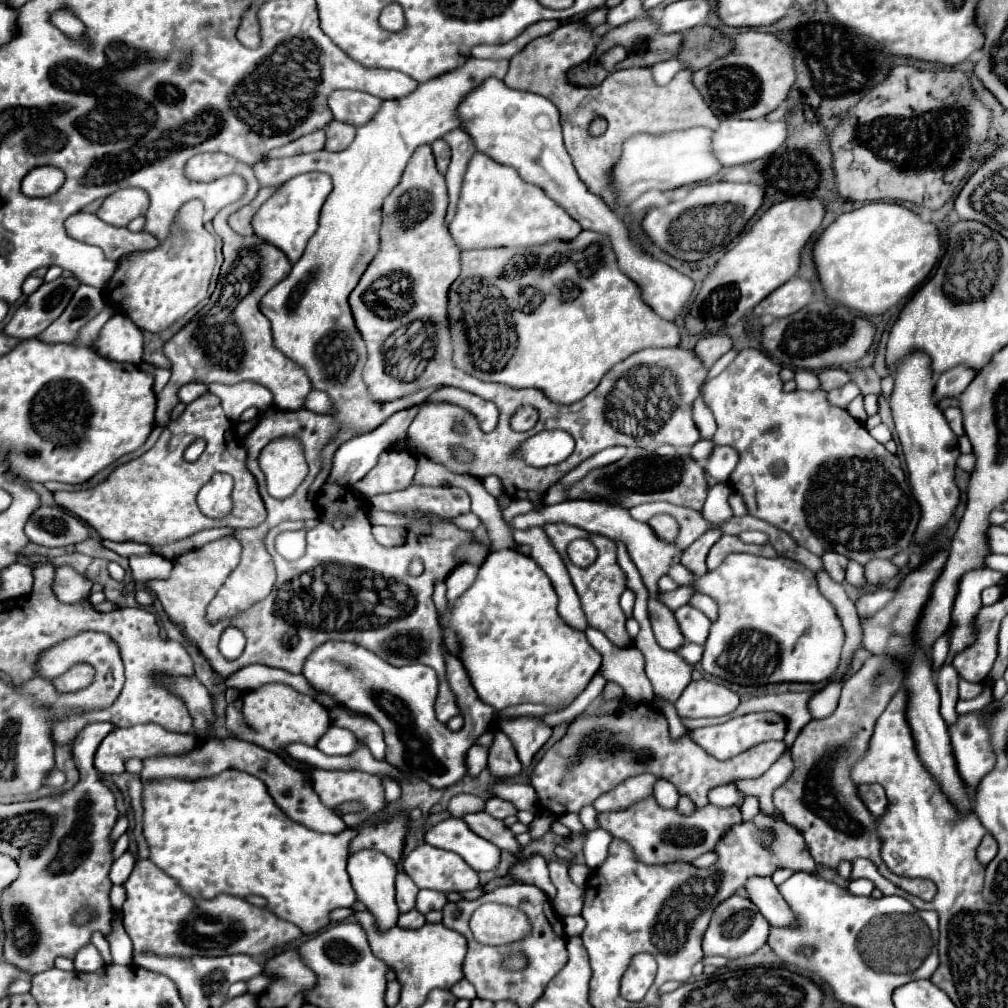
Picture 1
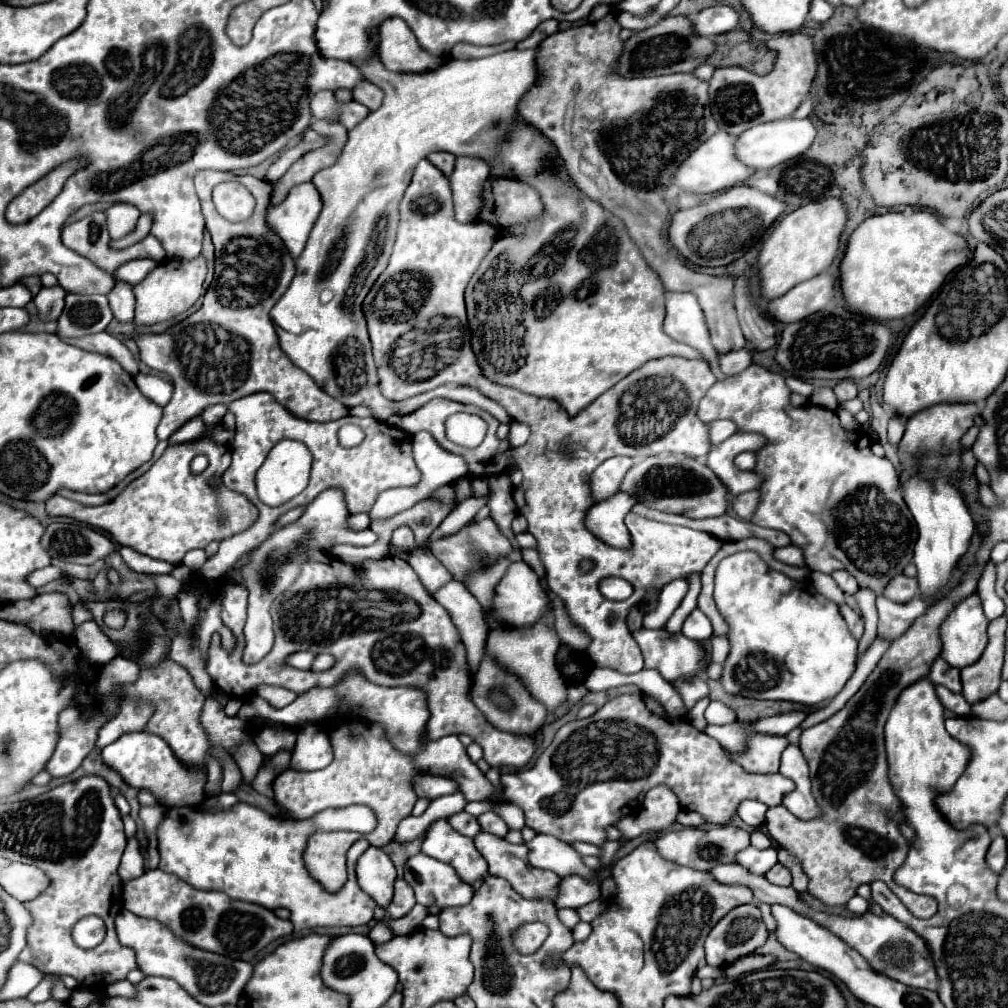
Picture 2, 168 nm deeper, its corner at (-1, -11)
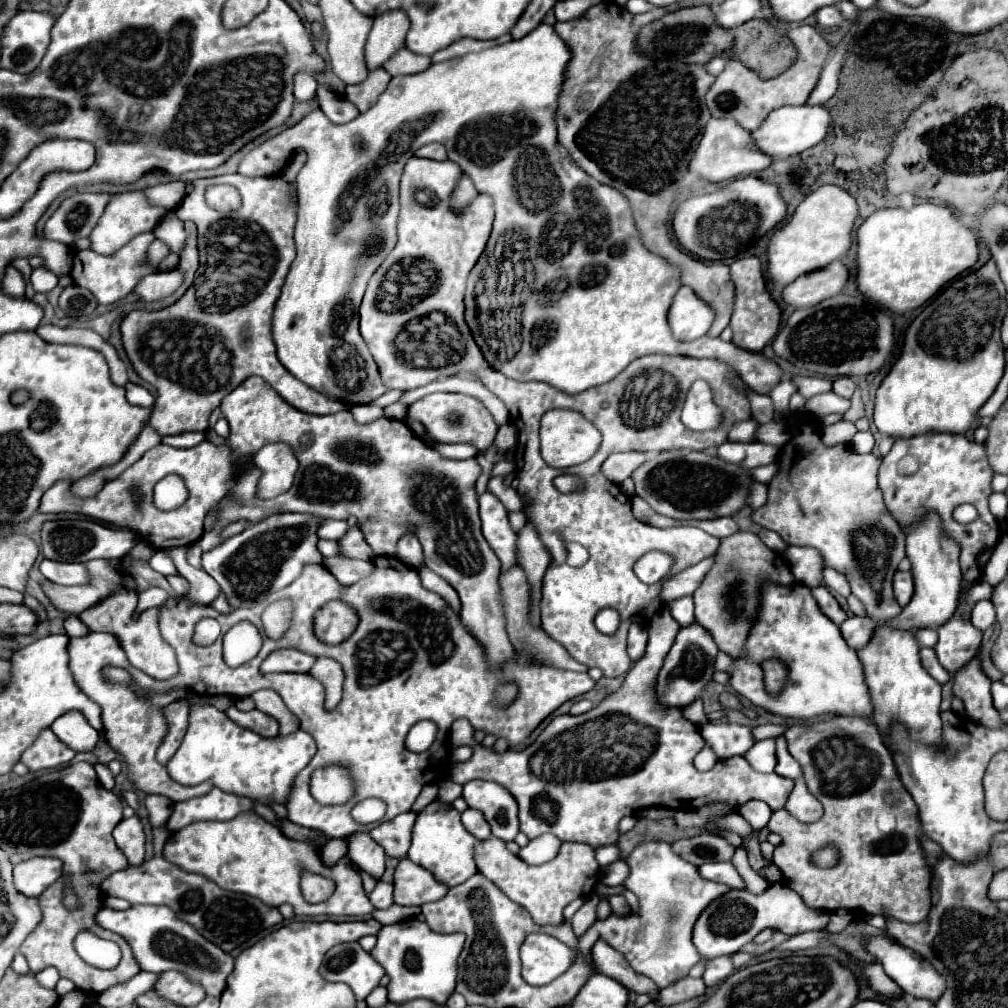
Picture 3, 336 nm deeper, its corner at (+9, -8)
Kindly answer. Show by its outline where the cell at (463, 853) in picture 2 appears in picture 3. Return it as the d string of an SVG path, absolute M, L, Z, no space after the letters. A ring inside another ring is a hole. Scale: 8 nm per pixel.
M438 799L430 803L426 809L422 809L416 817L414 829L412 829L412 845L408 851L408 859L424 869L428 869L436 881L454 887L464 883L468 877L476 873L476 863L474 863L474 845L476 837L472 837L462 821L460 813L452 805L444 805Z

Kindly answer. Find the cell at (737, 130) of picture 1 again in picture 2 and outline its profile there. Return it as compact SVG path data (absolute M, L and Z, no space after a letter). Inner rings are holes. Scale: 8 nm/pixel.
M792 118L774 120L774 122L758 124L754 128L748 128L746 132L742 132L734 142L734 154L748 168L768 170L768 168L774 168L774 166L802 154L814 142L814 136L816 136L814 124L808 118L804 118L804 120L792 120Z

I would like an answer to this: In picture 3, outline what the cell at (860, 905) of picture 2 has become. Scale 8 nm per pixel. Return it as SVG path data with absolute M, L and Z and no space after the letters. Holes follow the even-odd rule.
M838 909L830 913L830 923L828 923L828 931L830 933L842 933L854 919L854 913L846 911L846 909Z

